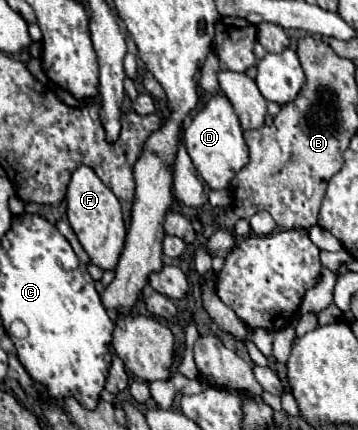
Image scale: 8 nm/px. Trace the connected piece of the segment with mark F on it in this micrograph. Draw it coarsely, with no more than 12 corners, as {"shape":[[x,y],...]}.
{"shape":[[89,166],[67,186],[67,218],[91,262],[115,270],[121,204]]}

